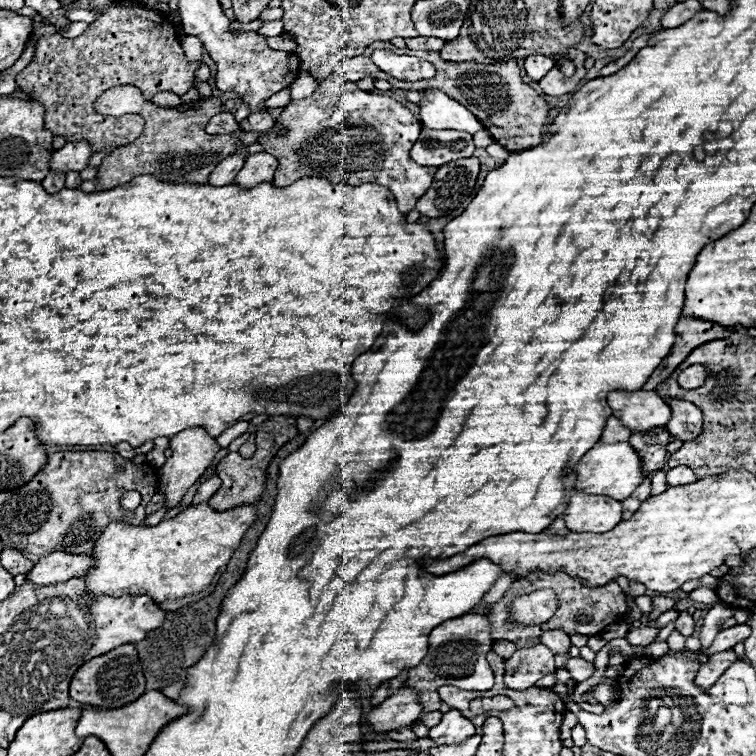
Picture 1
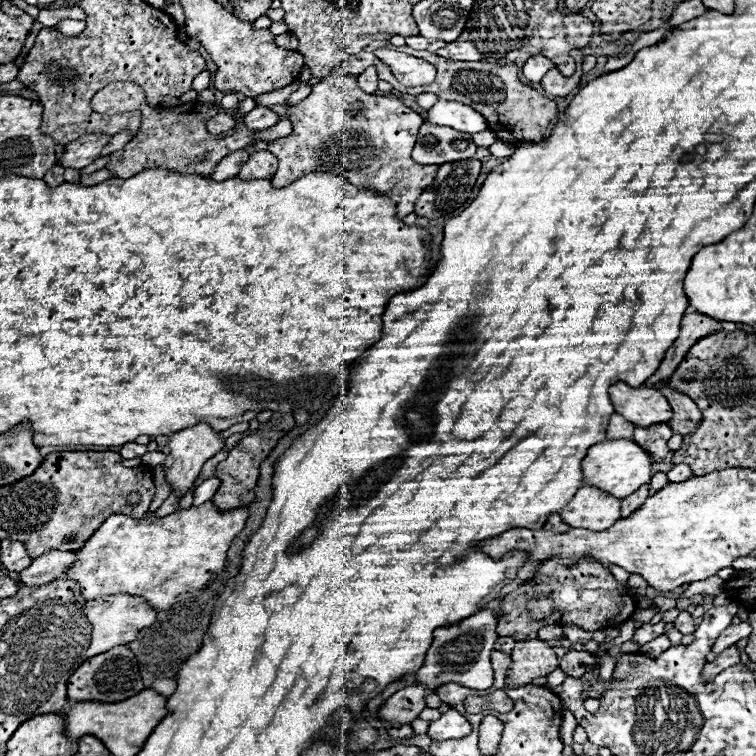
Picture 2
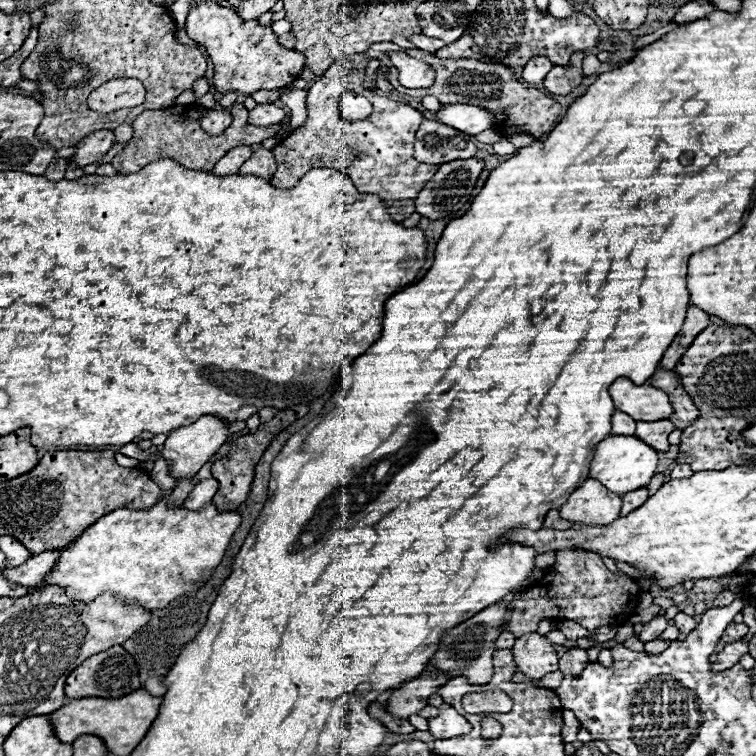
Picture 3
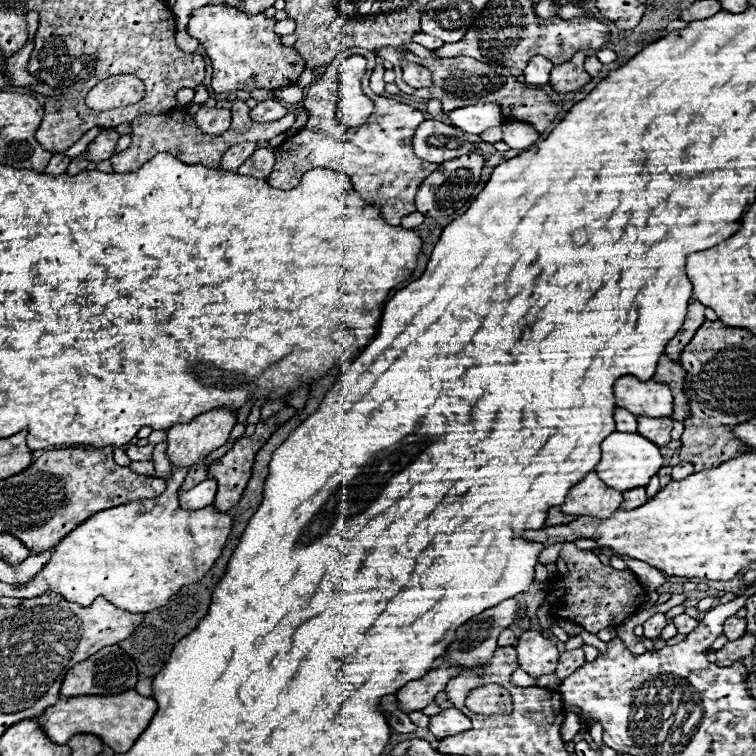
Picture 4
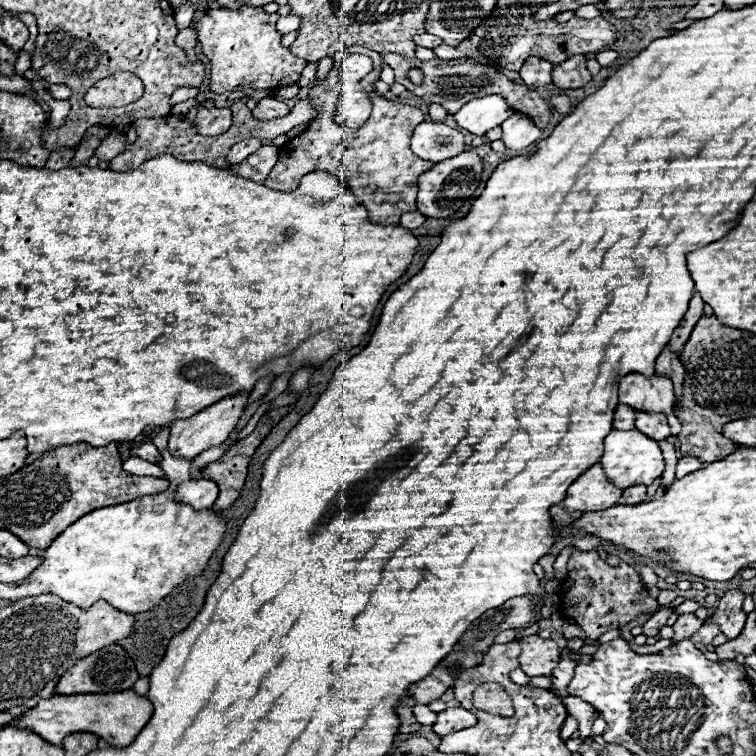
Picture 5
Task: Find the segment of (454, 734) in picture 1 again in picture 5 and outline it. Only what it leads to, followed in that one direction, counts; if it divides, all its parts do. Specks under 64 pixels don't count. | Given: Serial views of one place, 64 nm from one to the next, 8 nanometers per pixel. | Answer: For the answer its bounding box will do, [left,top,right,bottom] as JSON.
[432,706,476,736]

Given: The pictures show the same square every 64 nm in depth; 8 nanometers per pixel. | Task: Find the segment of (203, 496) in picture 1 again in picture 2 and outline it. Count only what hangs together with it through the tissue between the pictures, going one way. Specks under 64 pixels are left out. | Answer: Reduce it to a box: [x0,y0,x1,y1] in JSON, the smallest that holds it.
[194,478,220,506]

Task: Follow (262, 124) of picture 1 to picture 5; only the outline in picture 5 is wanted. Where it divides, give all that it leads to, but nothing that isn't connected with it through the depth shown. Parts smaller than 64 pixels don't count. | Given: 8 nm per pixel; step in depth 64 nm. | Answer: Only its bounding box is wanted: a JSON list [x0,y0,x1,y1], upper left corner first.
[252,98,290,122]

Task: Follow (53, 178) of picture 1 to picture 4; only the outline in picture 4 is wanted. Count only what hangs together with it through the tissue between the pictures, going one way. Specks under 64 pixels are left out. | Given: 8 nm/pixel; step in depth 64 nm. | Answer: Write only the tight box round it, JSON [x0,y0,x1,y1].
[46,154,70,176]

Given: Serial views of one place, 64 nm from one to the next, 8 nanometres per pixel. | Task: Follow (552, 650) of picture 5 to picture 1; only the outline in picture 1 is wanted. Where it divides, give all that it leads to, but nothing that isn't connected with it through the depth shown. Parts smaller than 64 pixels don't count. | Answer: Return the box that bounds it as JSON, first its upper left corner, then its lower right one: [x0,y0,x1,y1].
[504,644,556,690]

